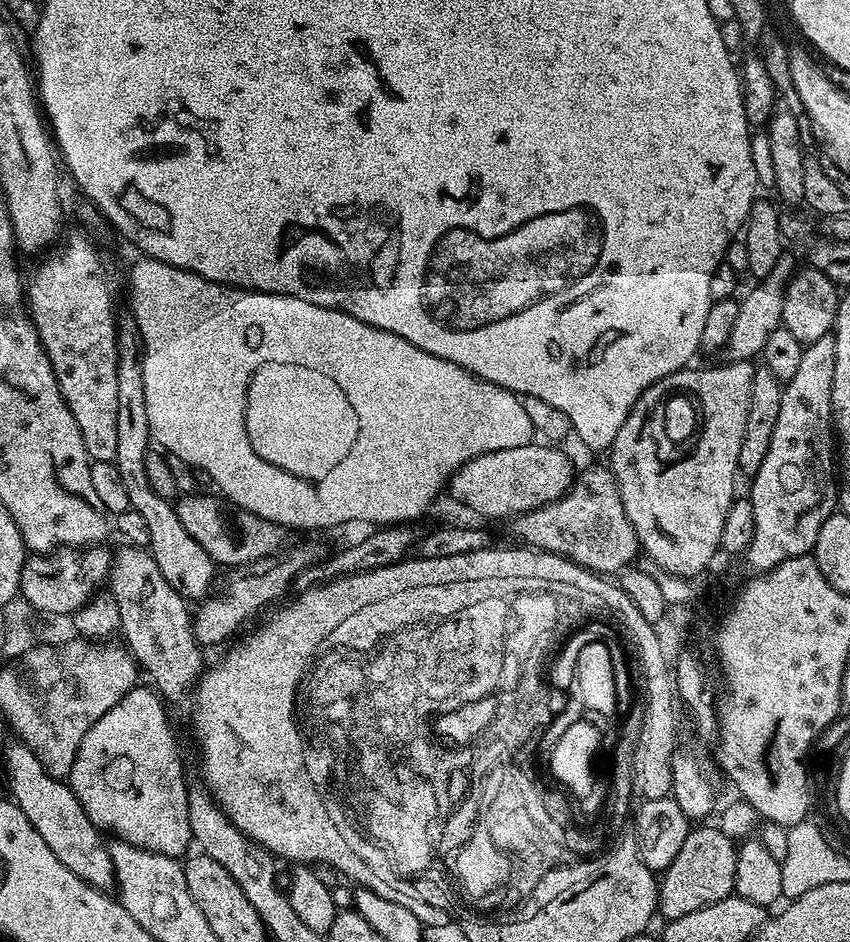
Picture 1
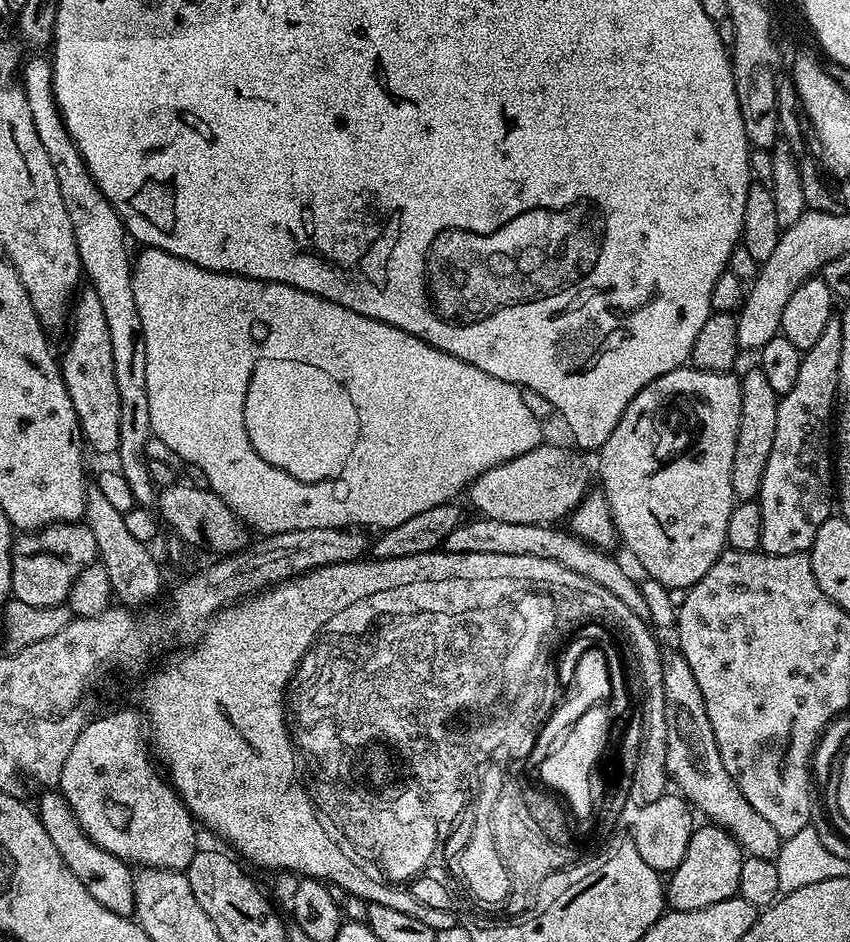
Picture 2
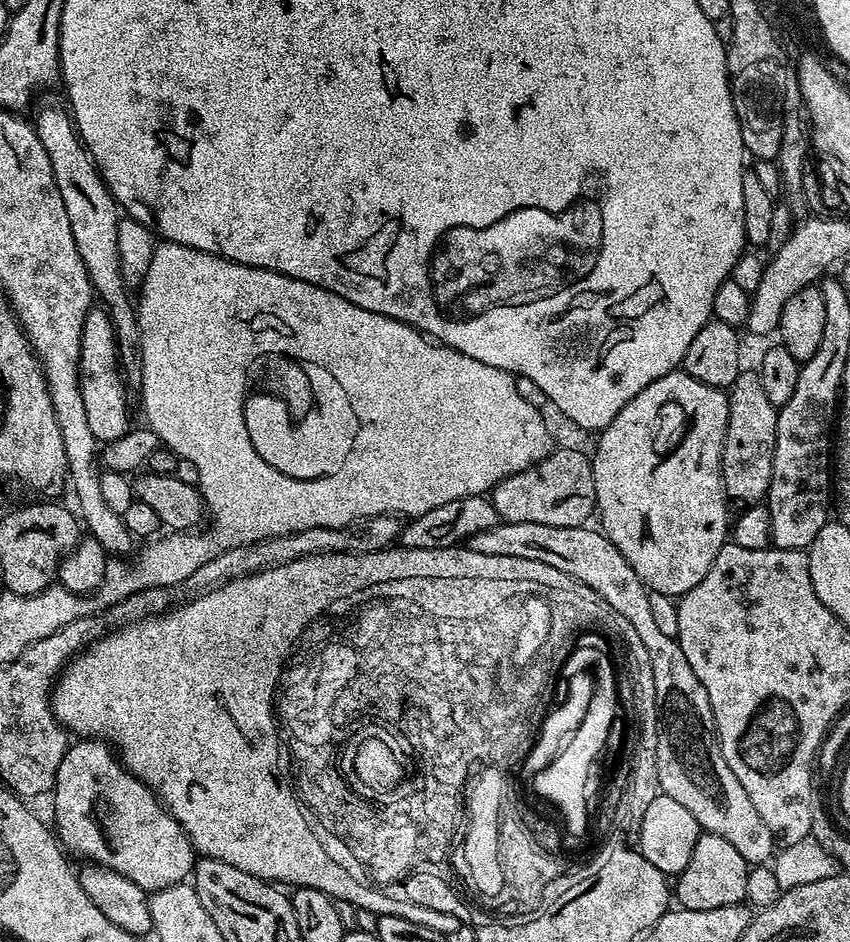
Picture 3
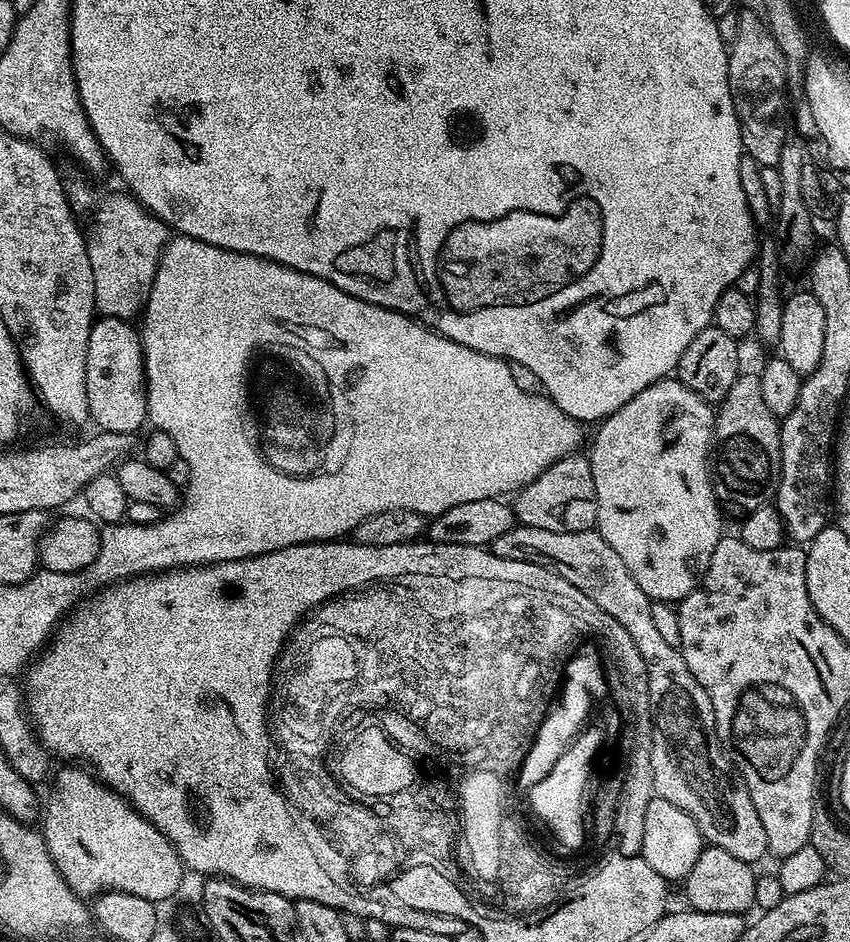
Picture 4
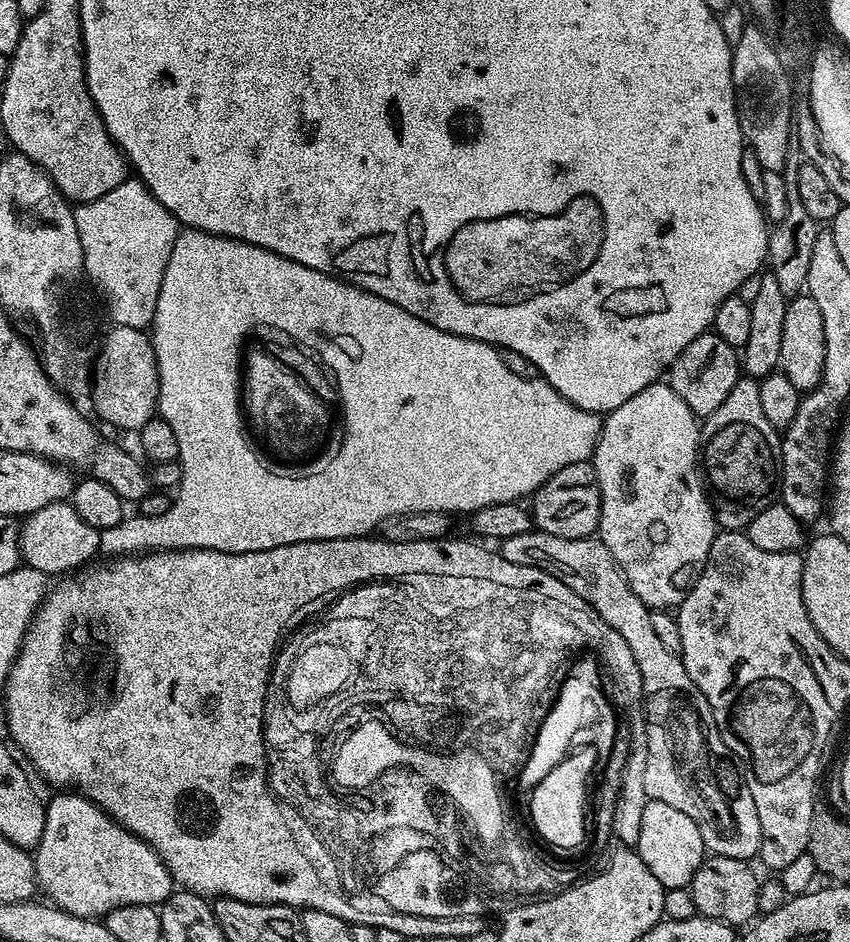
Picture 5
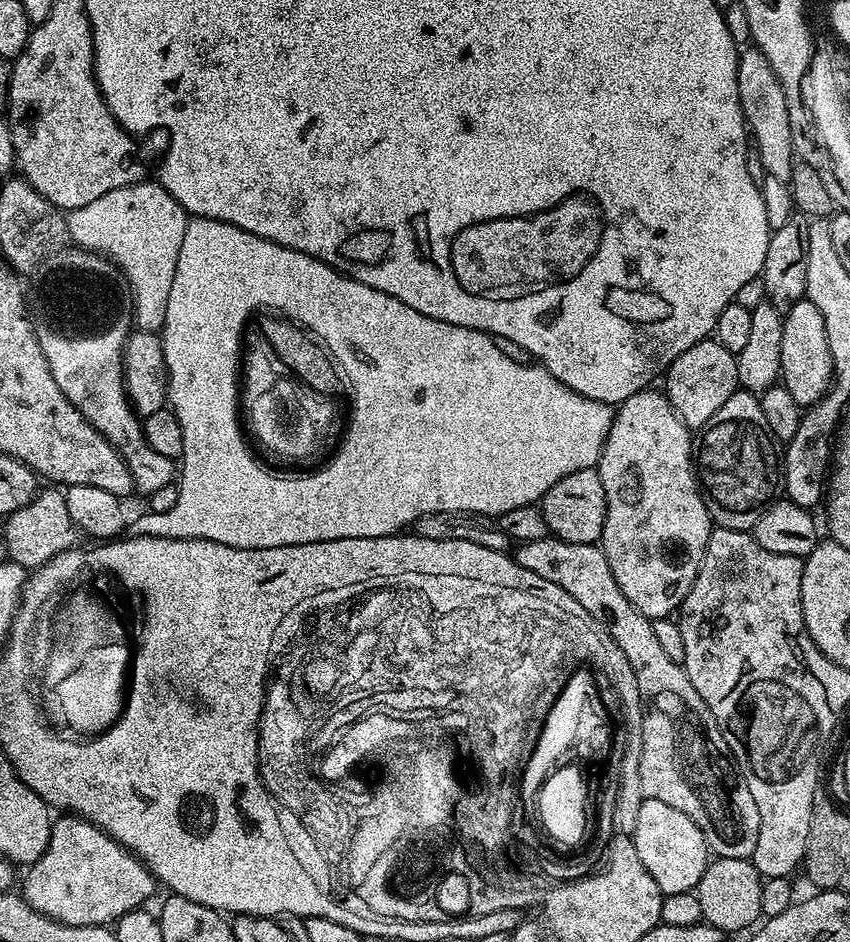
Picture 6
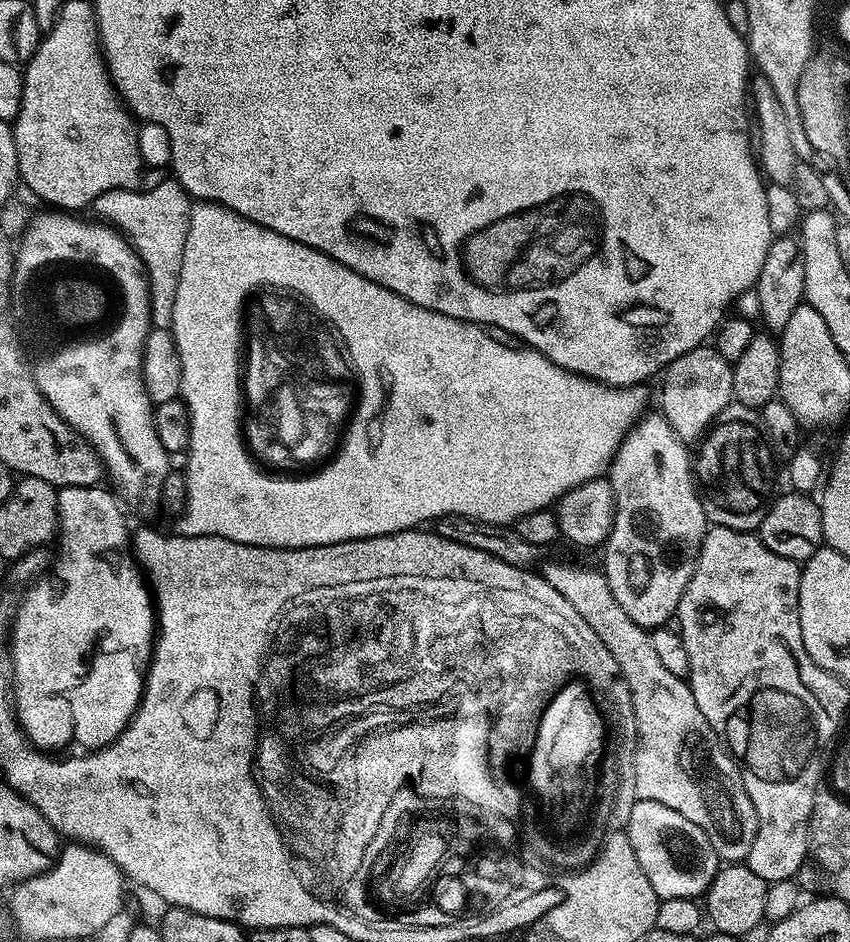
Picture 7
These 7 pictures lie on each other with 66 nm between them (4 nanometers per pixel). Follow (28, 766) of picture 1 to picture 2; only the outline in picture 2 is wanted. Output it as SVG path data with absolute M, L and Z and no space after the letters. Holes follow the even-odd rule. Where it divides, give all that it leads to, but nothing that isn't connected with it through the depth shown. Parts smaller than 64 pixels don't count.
M48 790L43 793L40 804L38 803L38 815L46 834L50 834L50 842L62 854L62 862L70 866L70 874L86 886L86 891L98 902L100 906L106 906L119 916L131 917L136 911L136 899L134 898L134 882L136 881L133 869L125 861L120 860L114 854L102 850L82 830L78 818L74 818L74 810L65 802L59 791Z

